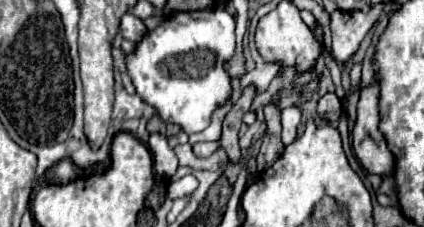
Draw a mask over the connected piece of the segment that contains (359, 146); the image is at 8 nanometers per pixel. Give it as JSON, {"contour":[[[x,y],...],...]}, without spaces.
{"contour":[[[378,78],[360,88],[356,124],[352,128],[352,148],[360,164],[372,174],[392,174],[392,152],[386,148],[386,138],[378,130]]]}

